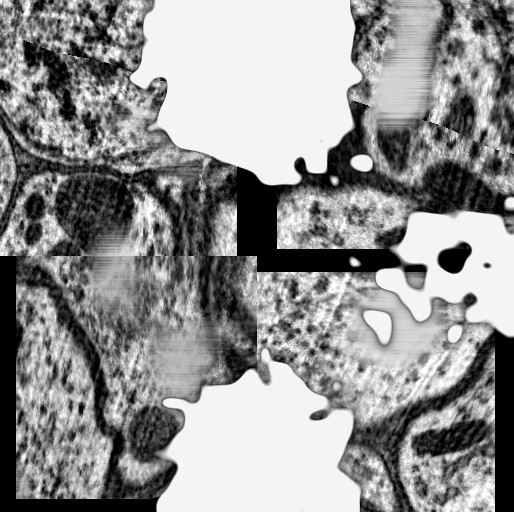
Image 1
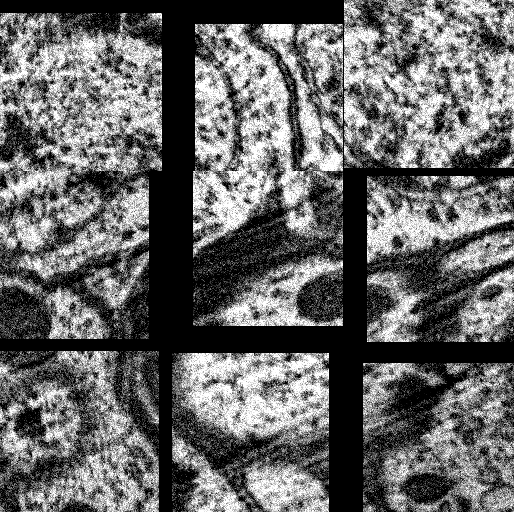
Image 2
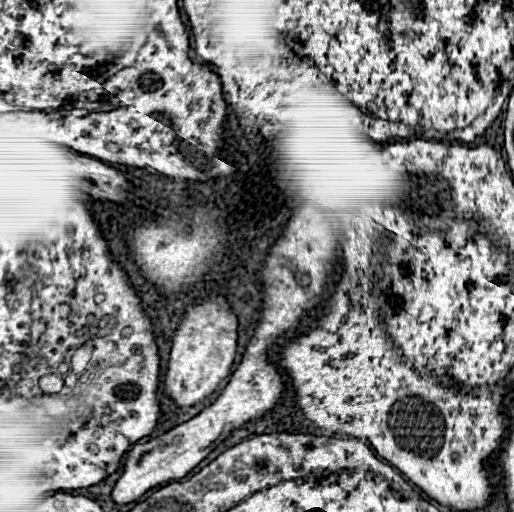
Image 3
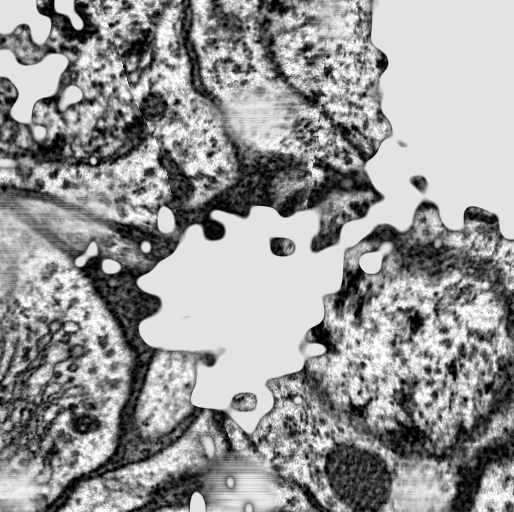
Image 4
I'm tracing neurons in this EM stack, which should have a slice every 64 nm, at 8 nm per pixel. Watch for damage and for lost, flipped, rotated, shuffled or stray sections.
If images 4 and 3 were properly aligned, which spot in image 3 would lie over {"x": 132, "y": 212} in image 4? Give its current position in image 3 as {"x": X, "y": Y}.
{"x": 144, "y": 157}

